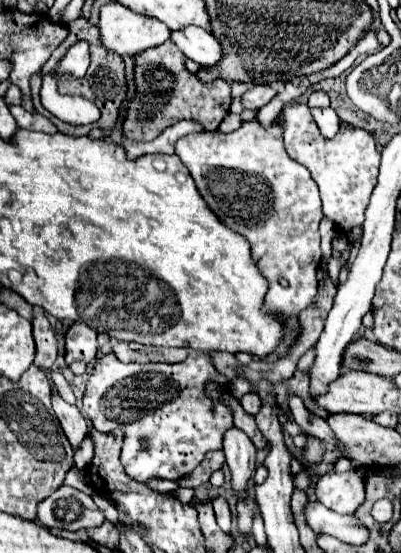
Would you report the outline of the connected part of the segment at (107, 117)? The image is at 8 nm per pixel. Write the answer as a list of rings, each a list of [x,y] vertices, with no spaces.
[[[69,23],[69,31],[71,31],[71,37],[67,41],[63,41],[51,55],[49,63],[43,67],[43,73],[57,73],[57,65],[61,61],[61,57],[67,53],[67,49],[71,45],[75,45],[75,41],[87,41],[89,43],[89,51],[91,51],[91,65],[87,69],[87,75],[83,79],[63,79],[63,75],[57,77],[57,91],[59,93],[65,93],[65,95],[81,95],[81,97],[87,97],[89,101],[93,101],[99,109],[101,109],[101,119],[97,123],[91,123],[91,125],[85,125],[85,127],[73,127],[69,123],[63,123],[59,121],[55,115],[51,115],[39,101],[39,89],[41,89],[41,75],[33,75],[31,77],[31,99],[33,99],[33,105],[35,105],[35,111],[41,113],[43,117],[47,117],[61,133],[65,135],[73,135],[73,137],[81,137],[81,135],[87,135],[91,129],[111,129],[117,121],[117,111],[125,99],[125,75],[123,75],[123,59],[117,55],[117,53],[111,53],[109,49],[103,47],[103,43],[99,41],[99,29],[97,27],[73,27],[73,23]]]

